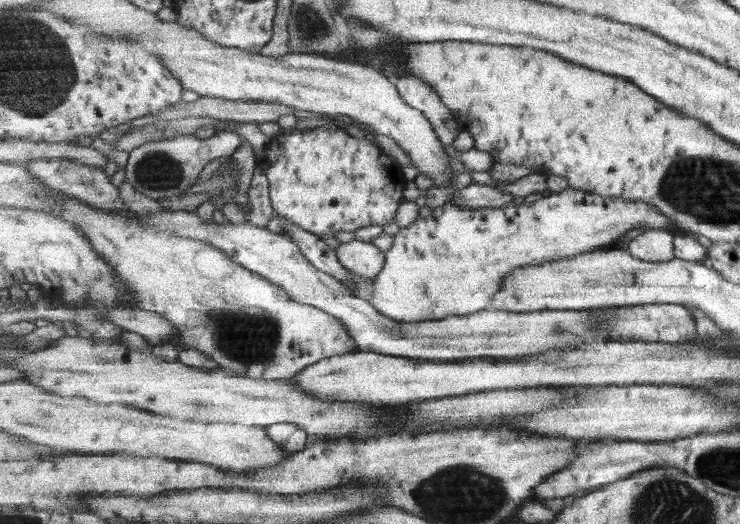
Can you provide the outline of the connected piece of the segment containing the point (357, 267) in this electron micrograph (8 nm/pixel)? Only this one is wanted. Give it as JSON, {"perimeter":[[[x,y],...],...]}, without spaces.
{"perimeter":[[[357,238],[347,243],[339,243],[337,252],[346,269],[372,279],[376,278],[386,263],[386,252],[381,252],[371,242]]]}

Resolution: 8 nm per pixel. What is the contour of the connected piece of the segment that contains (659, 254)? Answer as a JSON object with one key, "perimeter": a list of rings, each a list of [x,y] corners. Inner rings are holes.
{"perimeter":[[[650,229],[628,243],[627,250],[647,262],[667,262],[675,256],[675,236],[666,229]]]}

